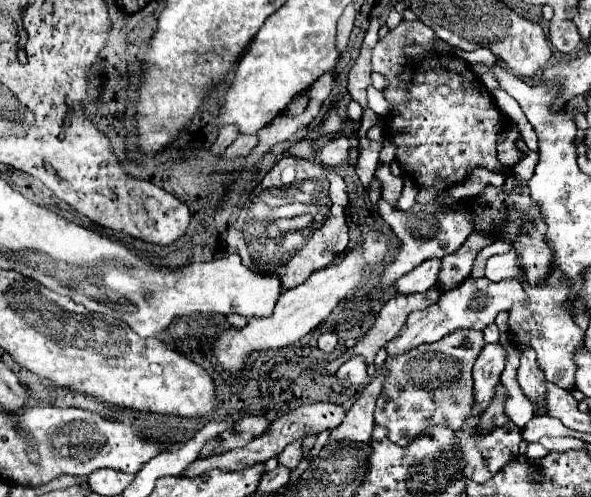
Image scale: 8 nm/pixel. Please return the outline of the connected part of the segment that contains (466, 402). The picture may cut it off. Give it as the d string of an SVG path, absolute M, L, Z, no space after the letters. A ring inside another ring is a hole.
M457 330L439 342L421 344L397 358L387 358L391 380L385 384L385 394L377 400L375 424L389 430L389 440L397 446L409 446L435 424L461 430L473 410L474 381L472 368L485 346L482 331ZM457 364L461 374L457 378Z

